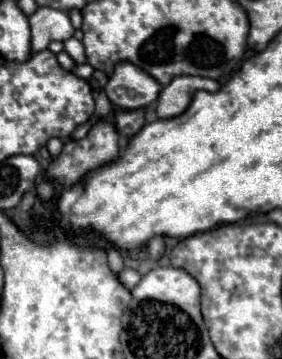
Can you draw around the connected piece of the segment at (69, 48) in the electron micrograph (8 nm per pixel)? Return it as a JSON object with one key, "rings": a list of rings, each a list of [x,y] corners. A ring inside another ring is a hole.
{"rings":[[[74,37],[68,39],[64,42],[64,49],[77,64],[87,62],[84,46],[80,40]]]}

